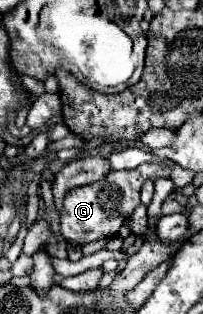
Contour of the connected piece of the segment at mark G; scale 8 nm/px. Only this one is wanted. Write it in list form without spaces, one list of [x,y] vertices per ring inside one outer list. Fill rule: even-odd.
[[[145,163],[145,165],[139,165],[139,167],[129,169],[129,171],[111,171],[101,181],[71,189],[65,195],[63,207],[61,207],[61,213],[59,213],[61,235],[67,241],[73,241],[77,245],[85,245],[85,243],[91,243],[95,239],[105,239],[105,237],[117,235],[119,227],[123,225],[123,219],[127,219],[135,211],[135,207],[141,203],[139,201],[141,185],[147,179],[157,179],[157,177],[167,177],[165,167]]]

